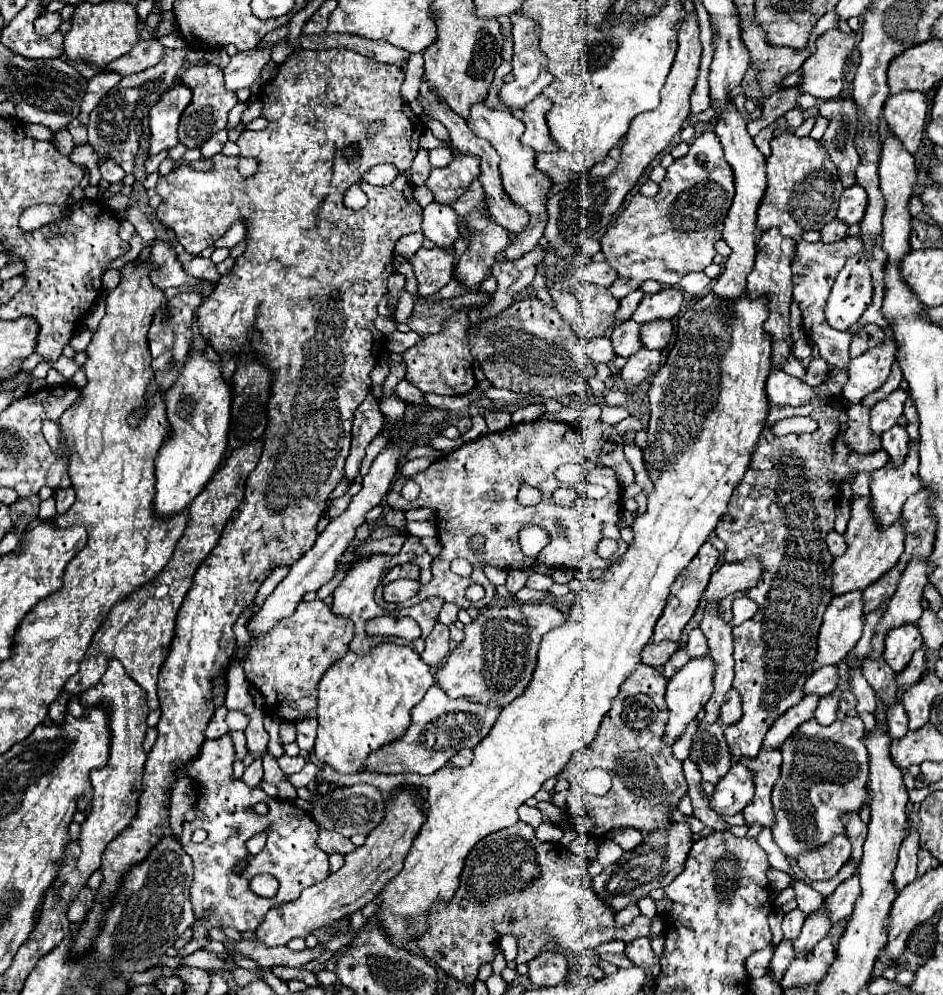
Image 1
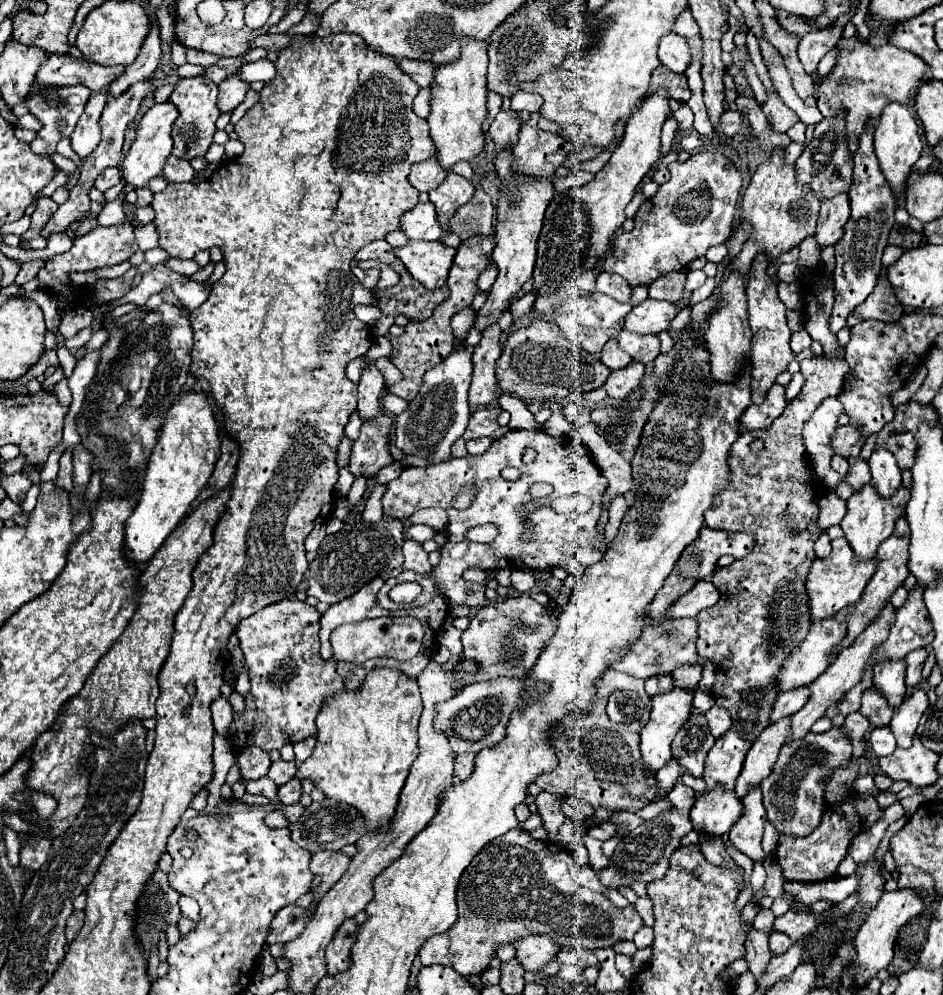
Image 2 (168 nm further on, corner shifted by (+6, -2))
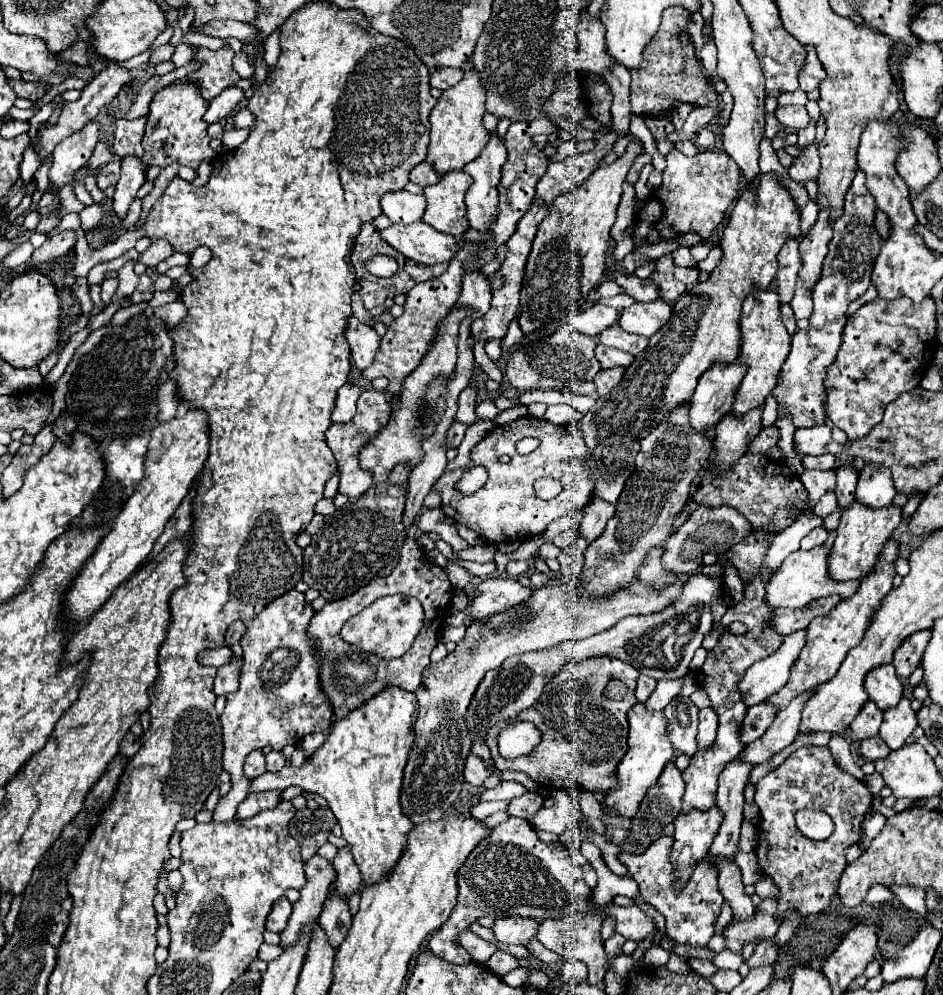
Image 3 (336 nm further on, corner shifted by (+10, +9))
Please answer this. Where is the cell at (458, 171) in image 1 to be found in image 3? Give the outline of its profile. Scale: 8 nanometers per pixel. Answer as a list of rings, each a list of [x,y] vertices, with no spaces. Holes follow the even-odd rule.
[[[462,171],[446,173],[436,185],[424,187],[426,197],[426,211],[424,221],[432,225],[434,229],[454,235],[458,241],[458,247],[464,245],[464,233],[468,231],[468,219],[466,219],[466,203],[464,195],[472,177],[468,177]]]

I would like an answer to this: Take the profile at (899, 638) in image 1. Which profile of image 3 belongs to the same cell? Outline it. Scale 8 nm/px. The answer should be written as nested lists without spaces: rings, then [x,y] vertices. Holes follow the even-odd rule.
[[[884,665],[868,673],[864,681],[864,689],[868,693],[868,699],[876,703],[878,709],[882,711],[896,707],[898,701],[902,699],[902,683],[898,681],[892,665]]]

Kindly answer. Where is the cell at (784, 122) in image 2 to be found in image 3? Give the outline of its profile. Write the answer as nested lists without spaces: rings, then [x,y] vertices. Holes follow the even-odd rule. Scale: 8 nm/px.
[[[788,105],[782,109],[776,109],[776,119],[792,129],[804,129],[810,123],[810,115],[806,111],[806,107],[798,107],[798,105]]]

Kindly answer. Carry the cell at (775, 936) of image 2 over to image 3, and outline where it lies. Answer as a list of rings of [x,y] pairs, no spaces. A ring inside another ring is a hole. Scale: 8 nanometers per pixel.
[[[768,939],[768,941],[756,941],[756,945],[748,943],[742,949],[742,957],[744,957],[744,961],[748,963],[750,969],[774,965],[776,955],[778,955],[778,947],[772,943],[772,939]]]

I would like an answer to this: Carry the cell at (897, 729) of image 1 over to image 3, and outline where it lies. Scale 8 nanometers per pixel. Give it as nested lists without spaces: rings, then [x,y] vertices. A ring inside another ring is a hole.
[[[872,737],[872,741],[862,741],[860,745],[860,753],[864,759],[870,759],[870,761],[876,761],[876,759],[884,759],[888,757],[890,749],[888,745],[884,745],[884,741],[880,741],[880,737]]]

